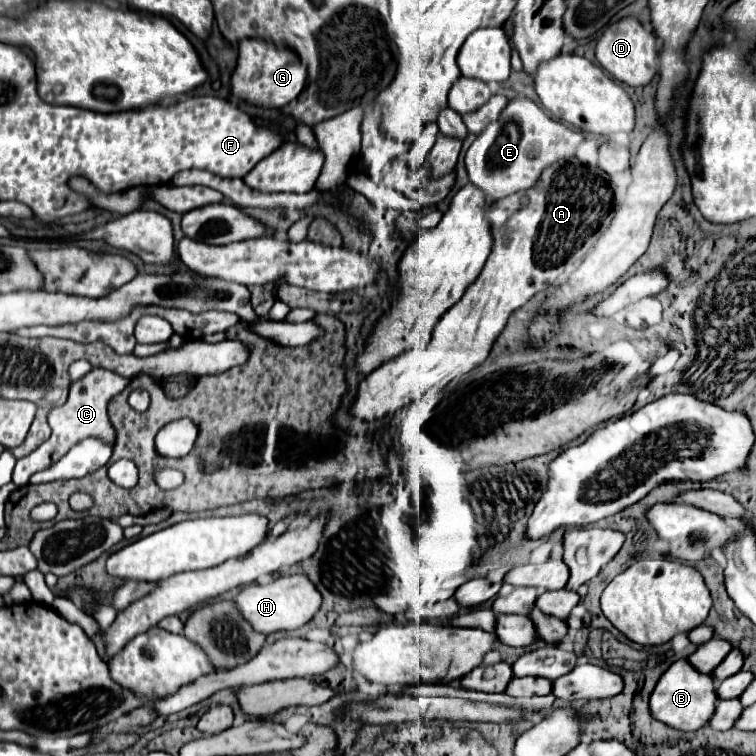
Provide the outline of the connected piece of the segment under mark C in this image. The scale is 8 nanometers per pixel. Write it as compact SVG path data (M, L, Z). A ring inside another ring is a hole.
M93 368L91 374L87 374L83 380L71 384L67 402L49 412L49 426L53 430L51 438L47 442L43 442L37 450L33 450L29 456L17 460L15 472L13 472L13 482L17 486L25 486L29 482L31 474L45 470L47 466L57 462L57 458L65 456L69 446L73 446L73 442L79 442L81 438L97 436L97 438L105 438L105 442L115 442L115 430L107 416L107 404L113 396L121 394L121 390L125 390L129 386L129 382L131 380L125 376L119 376L119 374L102 368Z

